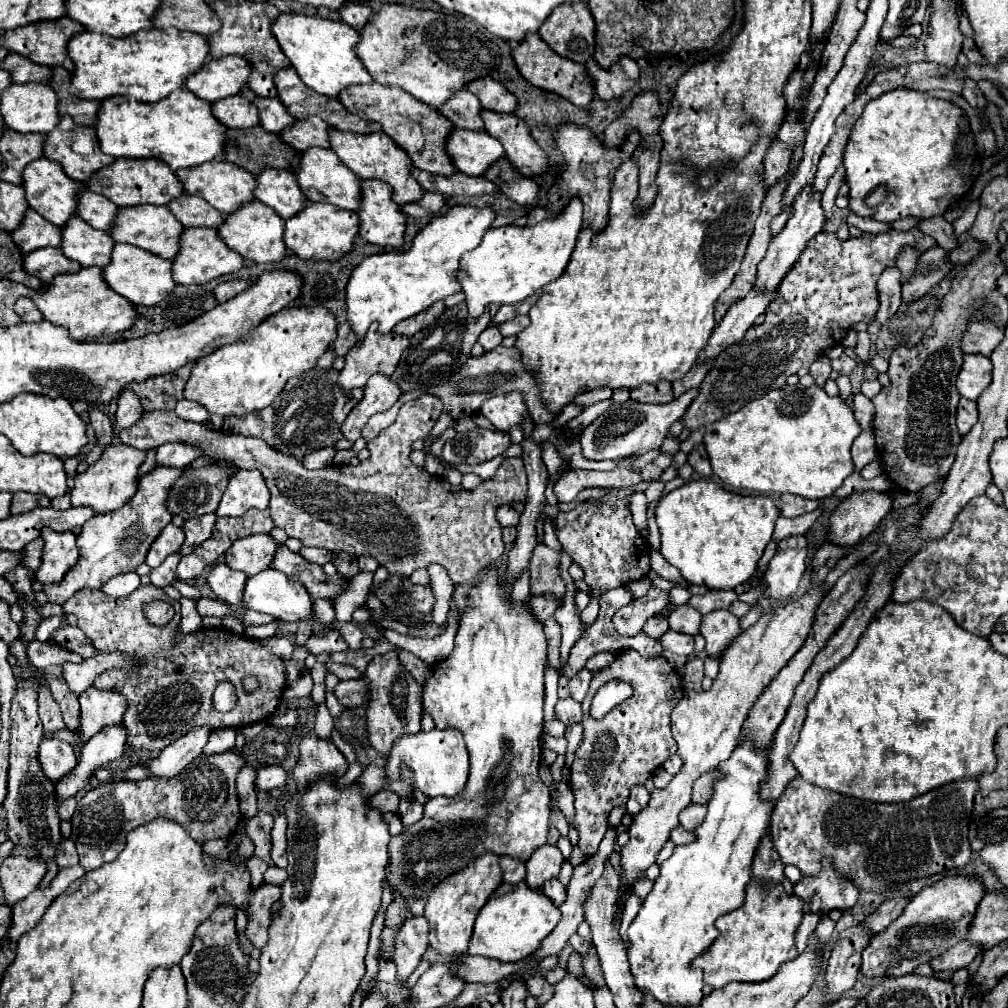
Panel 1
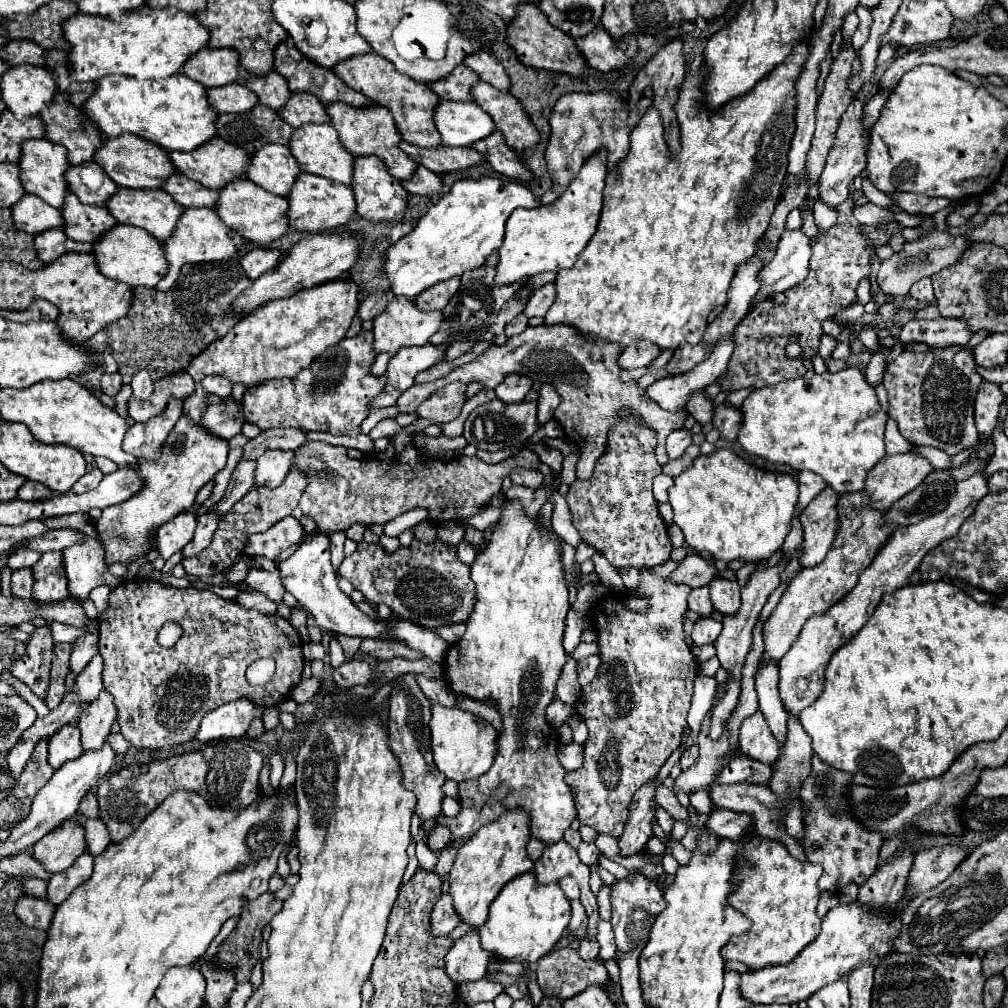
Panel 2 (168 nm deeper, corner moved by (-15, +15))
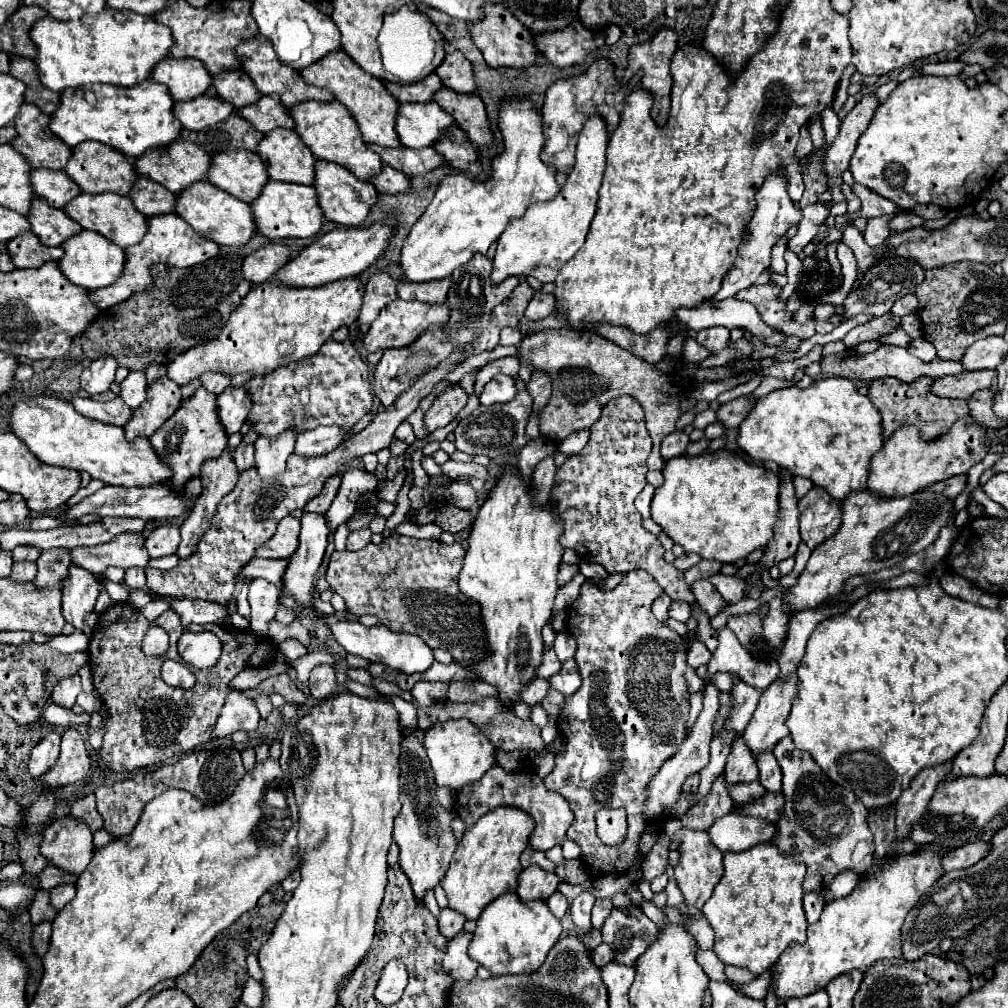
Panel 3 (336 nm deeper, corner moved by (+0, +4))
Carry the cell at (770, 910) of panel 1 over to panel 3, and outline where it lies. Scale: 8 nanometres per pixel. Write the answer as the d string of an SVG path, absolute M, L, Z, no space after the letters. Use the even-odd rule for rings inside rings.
M770 842L758 844L758 846L738 852L738 854L736 852L724 854L724 876L720 878L710 900L702 908L704 918L714 928L714 954L718 956L720 962L738 966L738 968L746 968L752 974L760 976L780 958L780 954L792 942L804 944L806 928L808 928L804 908L802 908L804 874L806 874L806 868L804 868L802 858L784 856Z

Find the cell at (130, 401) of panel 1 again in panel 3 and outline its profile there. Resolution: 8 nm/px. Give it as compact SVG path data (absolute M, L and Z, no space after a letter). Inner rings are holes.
M130 372L126 380L120 384L120 398L130 406L138 408L146 396L146 376L144 372Z

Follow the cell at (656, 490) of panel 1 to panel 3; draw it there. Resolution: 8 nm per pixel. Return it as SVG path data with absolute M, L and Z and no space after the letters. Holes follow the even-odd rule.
M646 484L646 488L636 498L636 508L642 514L642 518L650 518L650 500L652 500L652 494L654 494L654 486Z

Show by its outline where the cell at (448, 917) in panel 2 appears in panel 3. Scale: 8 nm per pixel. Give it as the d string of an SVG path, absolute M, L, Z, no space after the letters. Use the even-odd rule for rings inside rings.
M450 908L440 910L438 928L440 928L440 932L442 932L448 940L452 940L456 934L462 932L462 924L464 924L464 922L466 922L466 918L460 916L458 912L454 912L454 910L450 910Z

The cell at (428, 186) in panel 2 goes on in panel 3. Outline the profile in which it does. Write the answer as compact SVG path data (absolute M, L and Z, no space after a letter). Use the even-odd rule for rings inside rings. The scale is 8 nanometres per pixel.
M384 166L382 174L370 180L380 194L404 194L408 192L408 176Z

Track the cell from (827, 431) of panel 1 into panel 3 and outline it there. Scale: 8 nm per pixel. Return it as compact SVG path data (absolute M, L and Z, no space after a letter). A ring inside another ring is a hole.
M828 376L816 380L808 388L794 386L794 388L774 390L762 396L740 424L736 444L754 462L776 462L782 470L788 470L792 476L802 476L812 480L814 486L820 486L826 492L830 492L834 500L844 500L850 492L866 488L870 458L882 448L884 442L880 432L880 414L874 408L874 404L868 400L868 396L858 394L852 380L840 376Z

